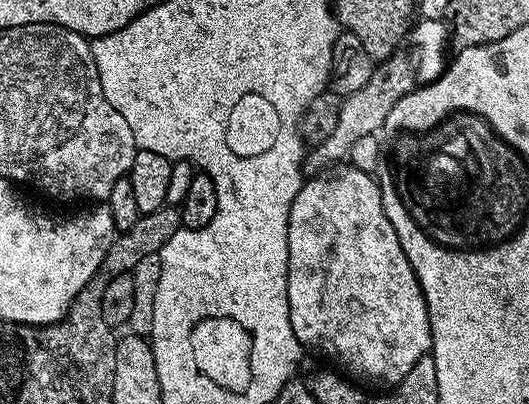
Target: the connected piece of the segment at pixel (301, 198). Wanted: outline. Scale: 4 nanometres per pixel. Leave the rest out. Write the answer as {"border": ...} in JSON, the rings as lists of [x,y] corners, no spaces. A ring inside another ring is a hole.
{"border":[[[335,165],[329,167],[323,173],[301,182],[300,192],[294,197],[288,214],[288,316],[290,325],[294,329],[294,337],[302,347],[314,347],[334,357],[341,369],[341,372],[352,373],[351,378],[370,379],[372,381],[384,381],[387,385],[400,383],[409,375],[410,369],[422,358],[431,352],[432,327],[429,324],[428,306],[425,303],[424,288],[421,287],[402,245],[398,241],[398,233],[394,233],[394,225],[390,225],[390,217],[386,217],[382,205],[382,193],[379,182],[369,172],[355,165]],[[308,303],[338,303],[336,311],[324,311]]]}

